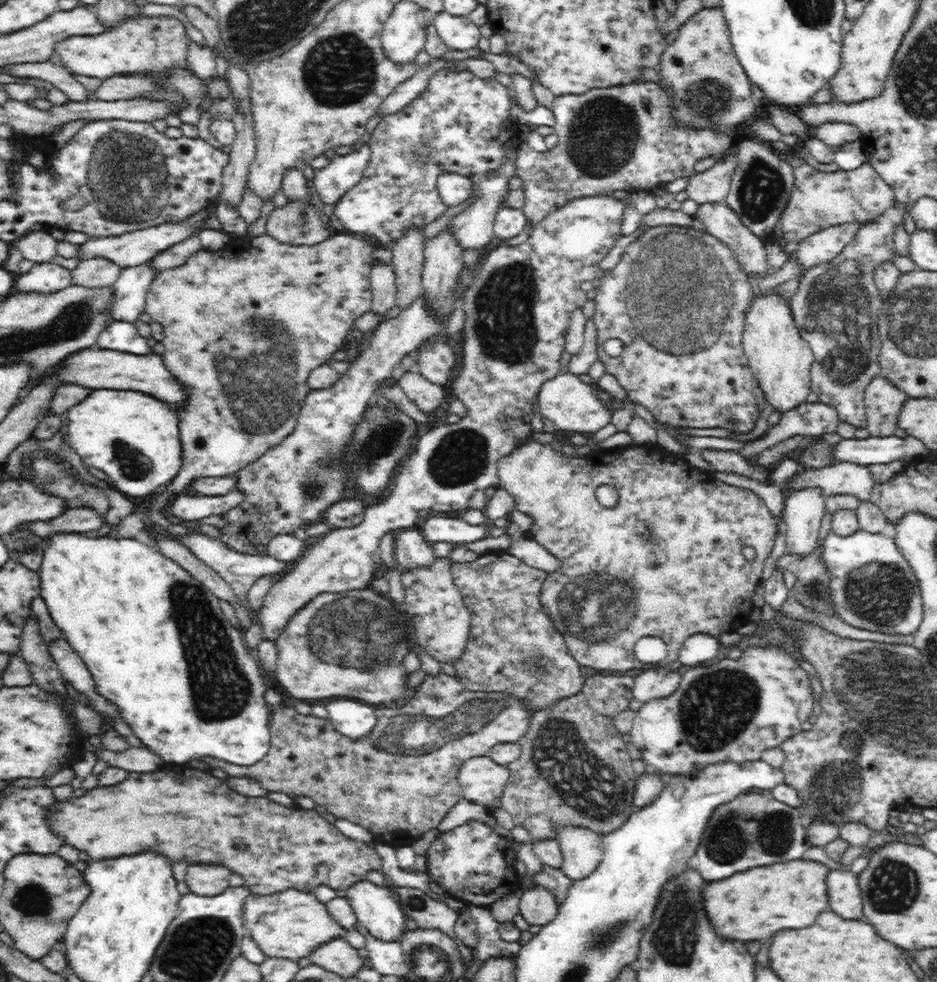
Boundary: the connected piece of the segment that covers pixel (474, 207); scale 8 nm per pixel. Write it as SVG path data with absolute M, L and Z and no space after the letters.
M516 150L509 152L508 160L502 162L499 169L493 170L492 173L485 173L481 177L481 183L478 187L475 187L481 192L481 197L448 220L446 228L450 227L450 232L455 234L455 240L459 242L459 246L463 251L480 251L486 249L487 245L494 240L496 214L504 206L508 178L515 176L515 166Z

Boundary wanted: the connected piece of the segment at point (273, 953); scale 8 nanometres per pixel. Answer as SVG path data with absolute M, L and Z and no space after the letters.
M295 888L266 896L248 895L242 915L243 925L266 957L286 958L294 962L309 958L313 949L327 941L337 937L345 938L348 932L348 929L333 919L327 906L313 892L302 892Z

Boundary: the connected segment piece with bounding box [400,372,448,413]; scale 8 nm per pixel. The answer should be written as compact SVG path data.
M419 372L404 374L400 385L406 396L424 413L436 410L448 393L446 388L429 382Z

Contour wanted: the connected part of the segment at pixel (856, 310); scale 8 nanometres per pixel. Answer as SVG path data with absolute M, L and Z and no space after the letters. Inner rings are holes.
M895 204L892 207L888 208L883 215L880 215L878 219L872 221L871 223L866 223L861 225L860 228L854 232L855 236L852 242L848 244L844 250L841 251L839 256L829 261L827 264L822 264L820 266L816 266L816 268L810 268L808 272L804 273L800 281L800 286L798 290L790 295L788 303L791 308L792 315L795 320L796 328L799 329L800 334L803 336L804 340L808 341L808 348L812 349L813 359L815 360L811 366L811 389L812 392L816 393L818 396L818 402L824 403L830 406L833 406L837 413L839 414L839 419L842 422L848 422L848 424L852 424L855 428L865 428L867 426L867 414L865 411L865 402L864 395L865 390L869 386L869 383L875 377L879 377L881 375L881 366L878 363L879 350L881 347L881 342L883 337L880 336L880 316L881 316L881 305L879 292L877 287L875 286L875 282L873 280L874 272L876 272L876 268L878 266L882 266L882 264L886 264L886 262L890 262L894 264L895 257L898 252L896 251L896 246L894 242L894 231L897 226L904 224L904 215L908 212L908 207L906 205Z

